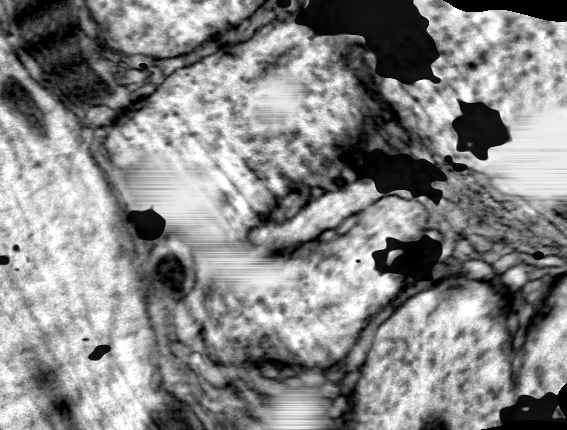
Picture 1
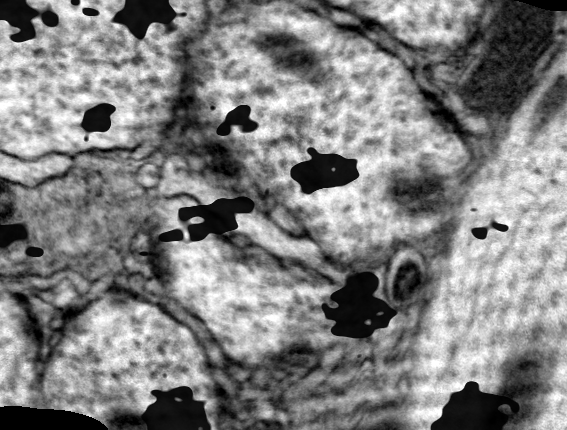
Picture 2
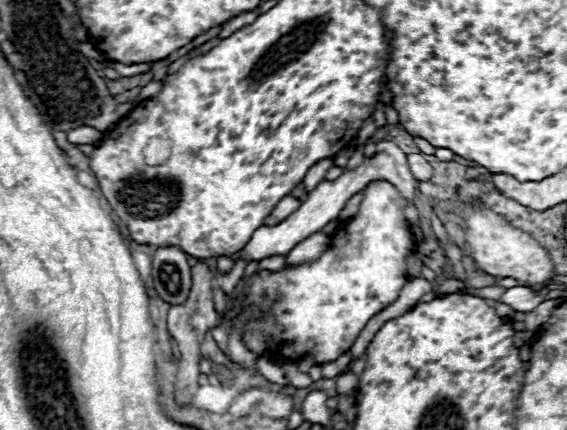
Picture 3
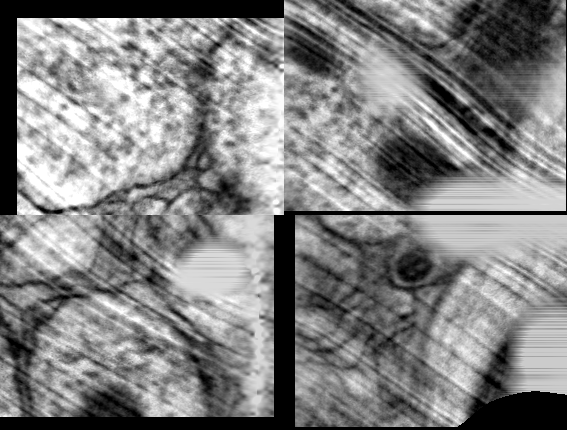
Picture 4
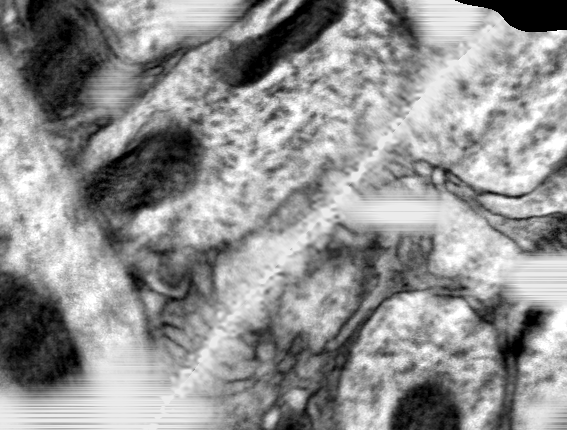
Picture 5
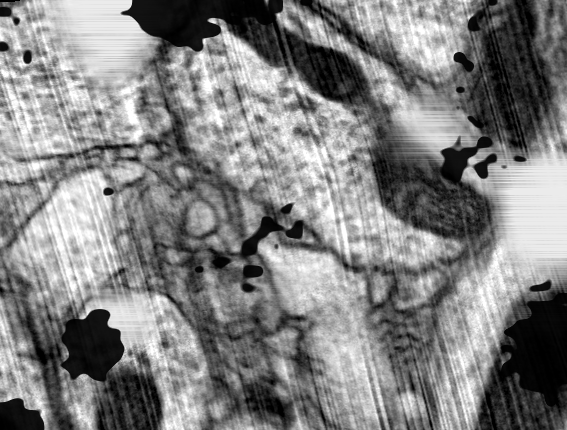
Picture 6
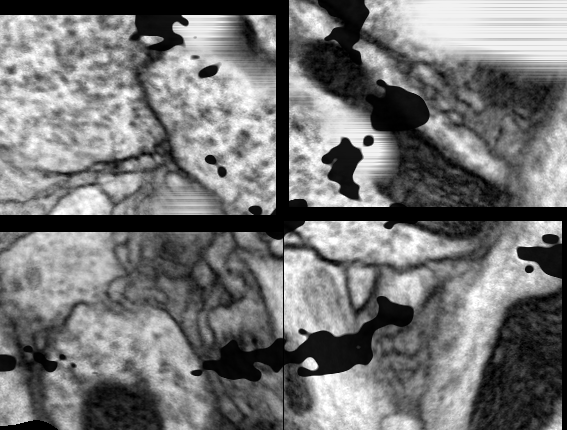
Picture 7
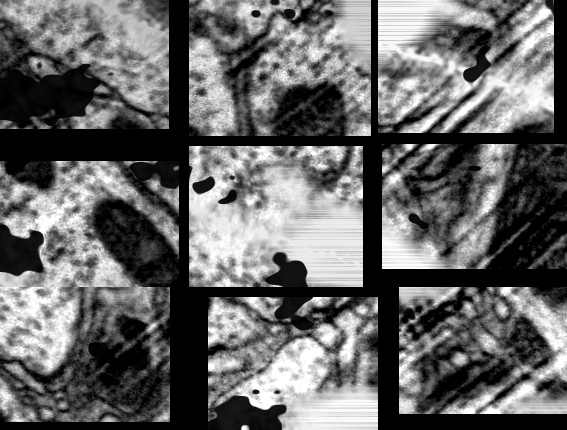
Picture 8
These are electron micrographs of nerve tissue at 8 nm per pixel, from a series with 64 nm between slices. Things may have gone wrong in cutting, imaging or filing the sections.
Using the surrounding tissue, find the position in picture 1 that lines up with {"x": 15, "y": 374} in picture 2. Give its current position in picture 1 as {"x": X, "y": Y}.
{"x": 537, "y": 371}

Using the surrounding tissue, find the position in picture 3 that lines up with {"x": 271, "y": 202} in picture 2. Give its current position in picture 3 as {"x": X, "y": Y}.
{"x": 293, "y": 186}

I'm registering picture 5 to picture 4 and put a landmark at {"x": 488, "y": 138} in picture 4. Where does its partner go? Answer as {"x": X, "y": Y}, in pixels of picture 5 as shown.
{"x": 84, "y": 129}

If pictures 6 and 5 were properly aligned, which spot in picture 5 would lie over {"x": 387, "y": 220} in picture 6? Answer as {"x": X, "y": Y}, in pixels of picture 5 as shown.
{"x": 192, "y": 202}

